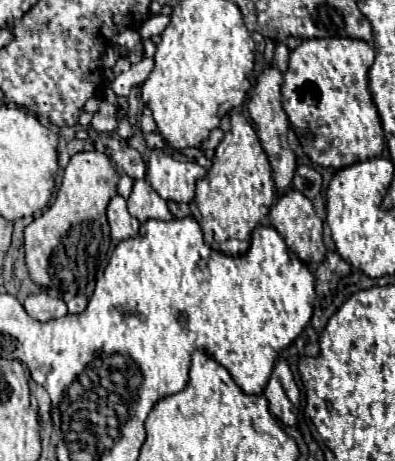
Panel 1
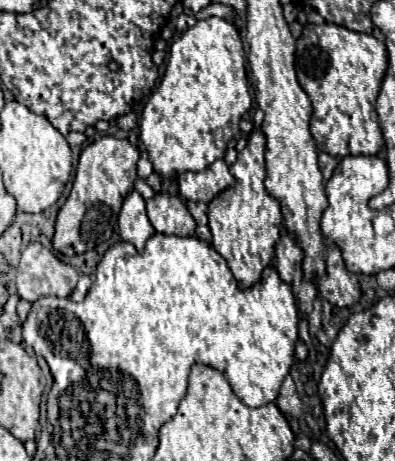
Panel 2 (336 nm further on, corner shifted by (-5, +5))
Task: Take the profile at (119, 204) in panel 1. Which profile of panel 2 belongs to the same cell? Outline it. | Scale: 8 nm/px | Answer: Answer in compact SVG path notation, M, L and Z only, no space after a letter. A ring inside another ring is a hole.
M136 190L128 194L128 198L122 204L122 210L118 216L118 228L120 228L122 240L132 242L138 252L144 250L146 240L156 232L146 216L146 202Z

